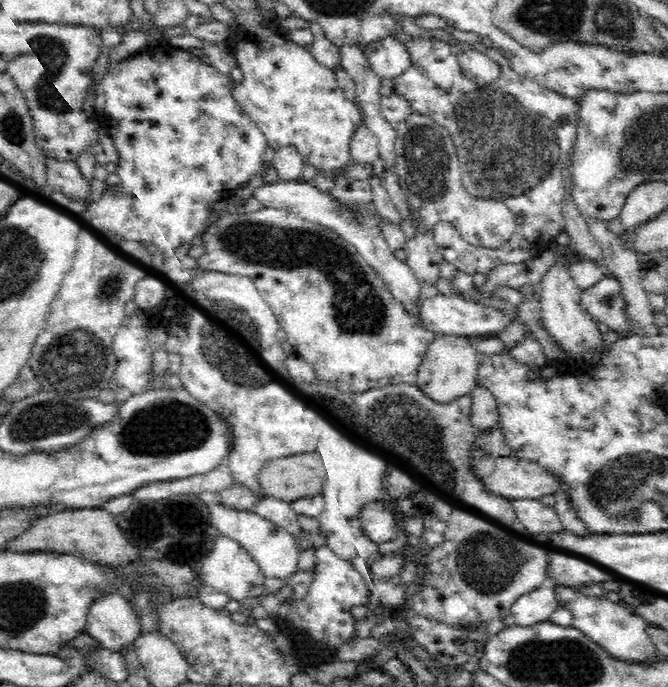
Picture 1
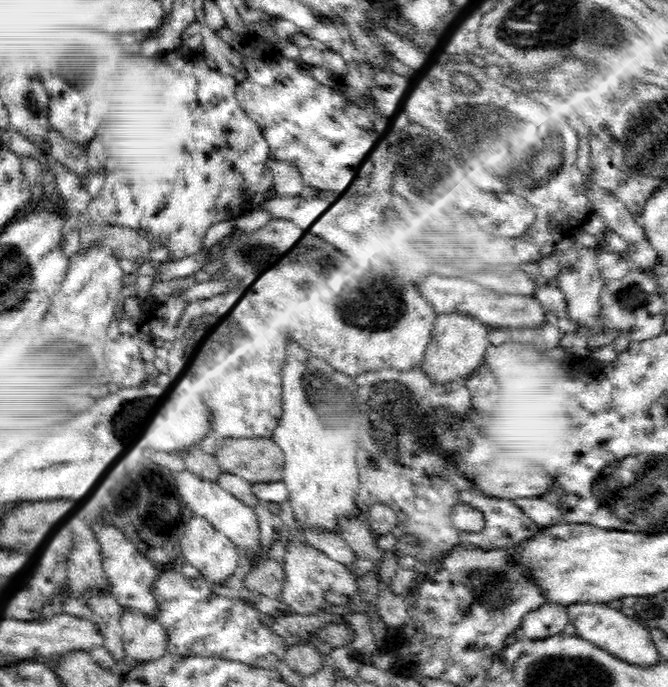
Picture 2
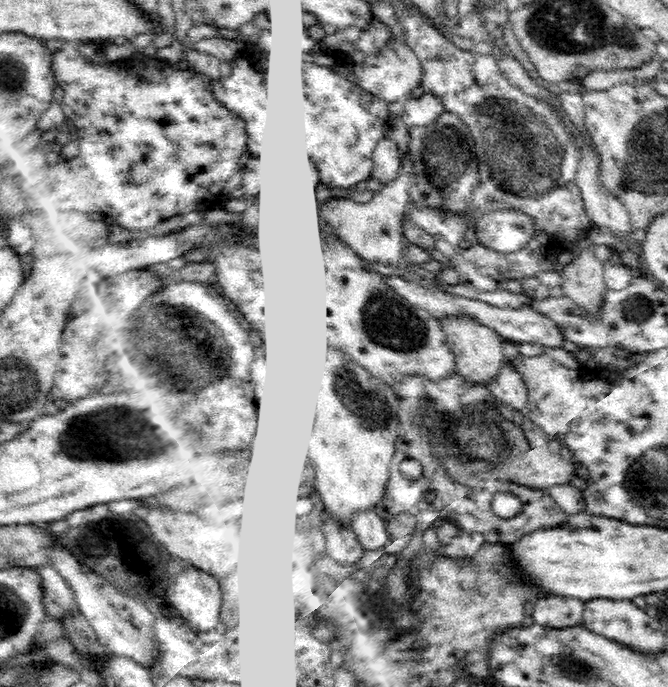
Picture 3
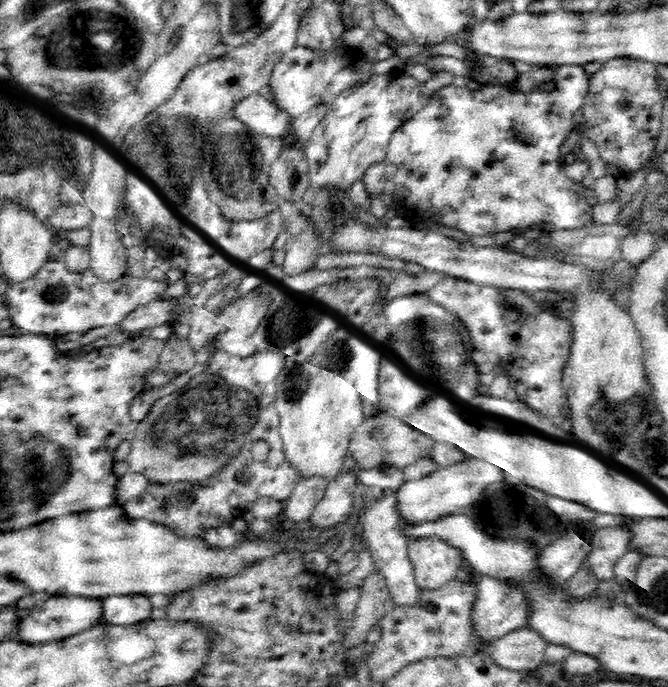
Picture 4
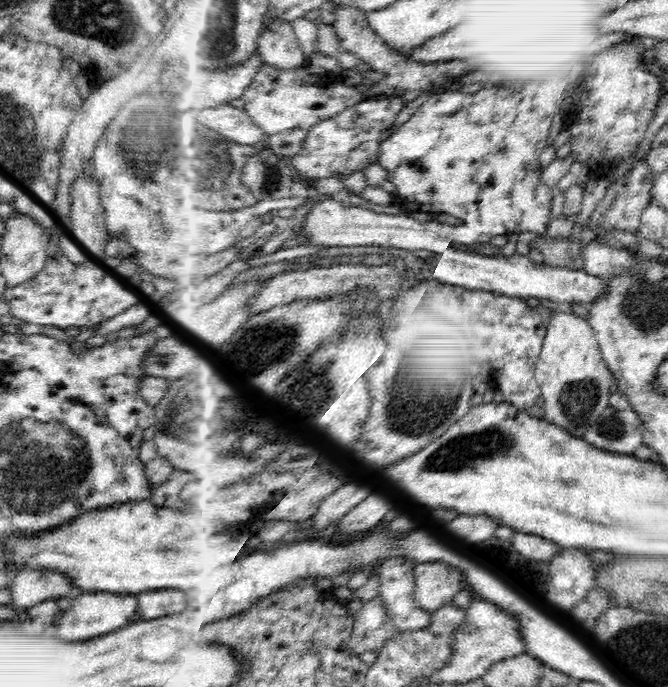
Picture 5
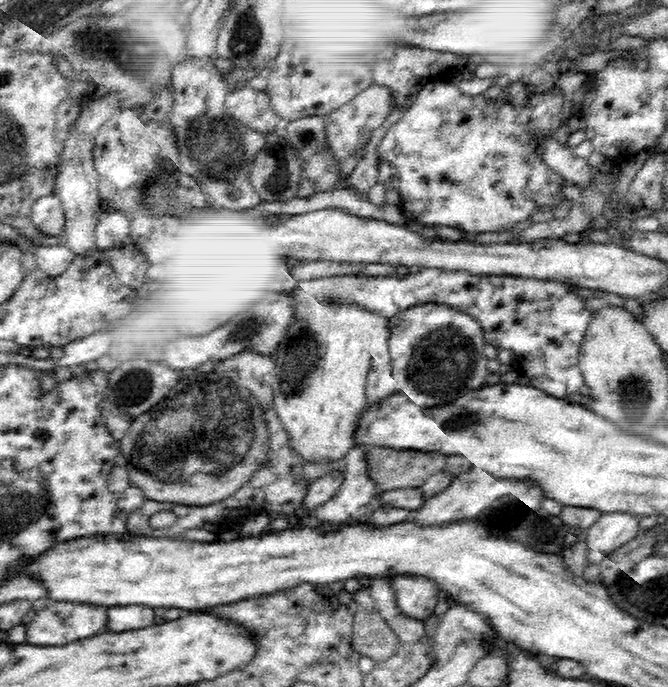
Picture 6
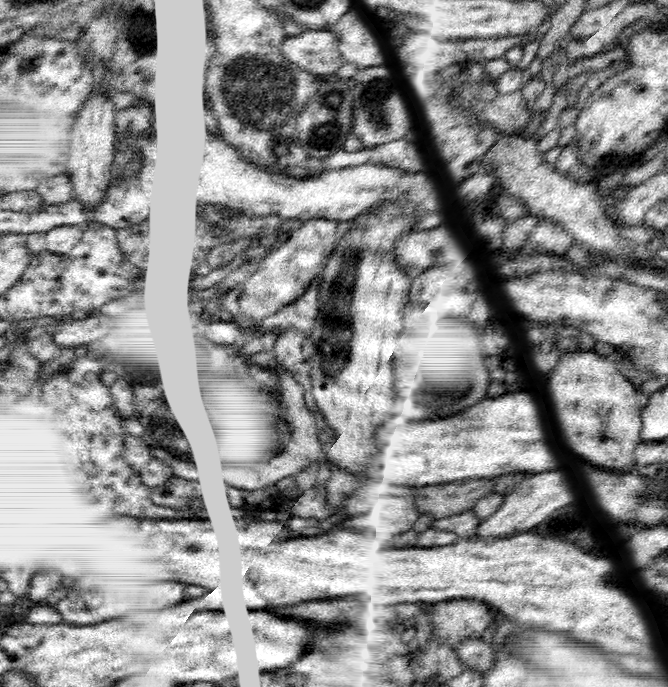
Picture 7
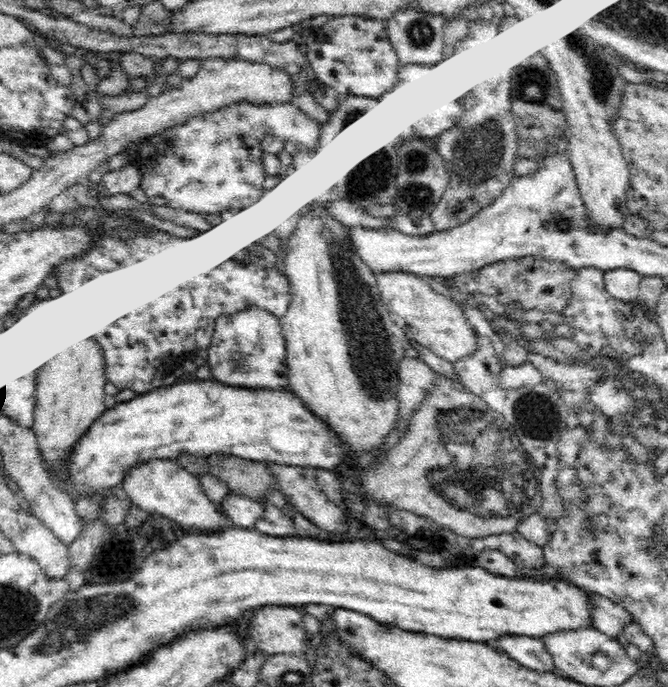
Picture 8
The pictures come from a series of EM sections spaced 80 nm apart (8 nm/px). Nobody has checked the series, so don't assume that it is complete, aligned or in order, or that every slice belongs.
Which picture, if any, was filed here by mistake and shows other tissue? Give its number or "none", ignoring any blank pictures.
none

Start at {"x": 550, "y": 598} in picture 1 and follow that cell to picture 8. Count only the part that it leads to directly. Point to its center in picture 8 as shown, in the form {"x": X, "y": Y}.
{"x": 531, "y": 654}

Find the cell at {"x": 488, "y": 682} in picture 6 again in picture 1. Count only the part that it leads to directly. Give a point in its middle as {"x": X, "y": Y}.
{"x": 167, "y": 669}

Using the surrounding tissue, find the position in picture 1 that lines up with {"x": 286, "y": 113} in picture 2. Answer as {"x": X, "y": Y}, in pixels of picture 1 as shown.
{"x": 284, "y": 100}

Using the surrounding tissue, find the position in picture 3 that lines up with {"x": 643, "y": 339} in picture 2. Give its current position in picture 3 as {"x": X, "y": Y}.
{"x": 653, "y": 346}

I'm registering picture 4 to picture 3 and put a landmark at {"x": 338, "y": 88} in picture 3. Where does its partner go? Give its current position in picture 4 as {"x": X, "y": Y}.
{"x": 348, "y": 96}

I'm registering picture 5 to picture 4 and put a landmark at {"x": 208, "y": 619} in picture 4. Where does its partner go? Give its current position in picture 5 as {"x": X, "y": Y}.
{"x": 215, "y": 649}

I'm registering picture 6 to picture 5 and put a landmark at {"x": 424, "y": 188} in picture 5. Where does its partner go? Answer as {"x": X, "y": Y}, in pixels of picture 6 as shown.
{"x": 427, "y": 193}

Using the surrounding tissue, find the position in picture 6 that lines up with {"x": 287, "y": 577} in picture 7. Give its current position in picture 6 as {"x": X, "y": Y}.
{"x": 256, "y": 574}

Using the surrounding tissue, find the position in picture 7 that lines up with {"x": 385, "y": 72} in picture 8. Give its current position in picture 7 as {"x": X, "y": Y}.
{"x": 355, "y": 43}

